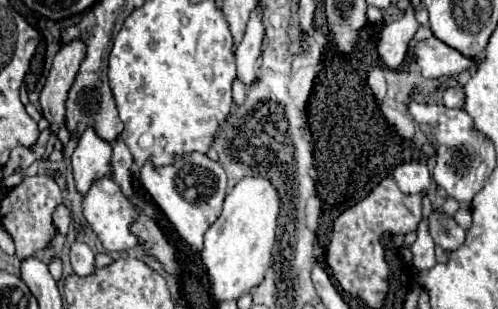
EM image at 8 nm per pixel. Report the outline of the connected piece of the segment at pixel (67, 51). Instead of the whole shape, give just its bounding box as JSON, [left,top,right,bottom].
[40,41,84,135]

